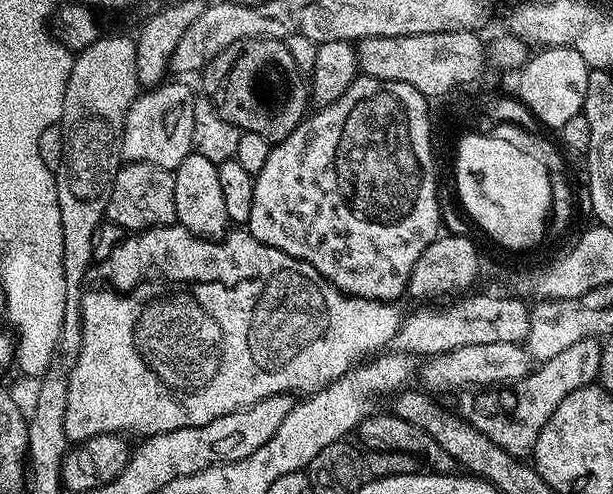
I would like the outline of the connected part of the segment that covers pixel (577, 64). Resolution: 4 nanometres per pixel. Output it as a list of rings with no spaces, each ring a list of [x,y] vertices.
[[[542,47],[534,51],[516,73],[516,99],[522,100],[544,127],[546,124],[553,130],[559,130],[563,122],[582,115],[590,71],[589,64],[583,62],[573,48]]]

